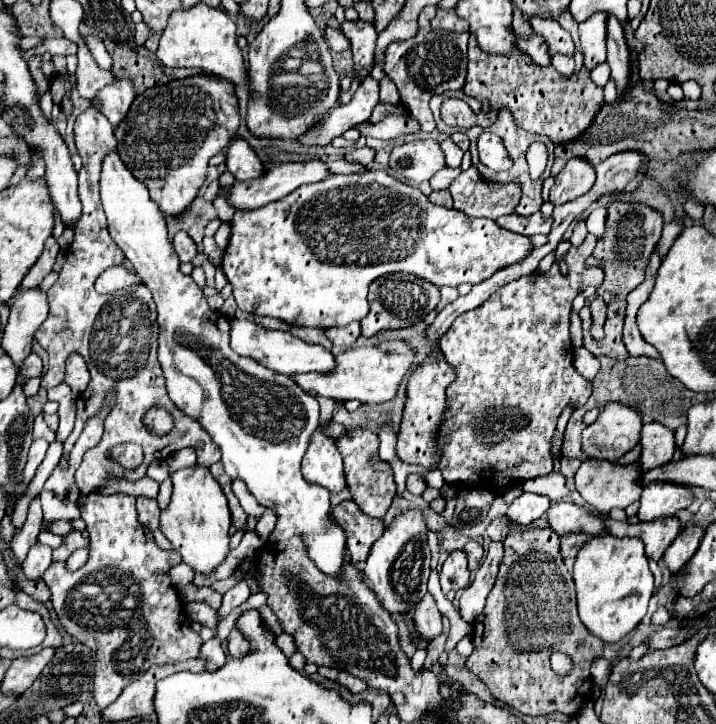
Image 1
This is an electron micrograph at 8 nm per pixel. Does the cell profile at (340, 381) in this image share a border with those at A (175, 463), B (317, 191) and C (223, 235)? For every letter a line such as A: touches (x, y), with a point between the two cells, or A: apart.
A: apart
B: apart
C: apart

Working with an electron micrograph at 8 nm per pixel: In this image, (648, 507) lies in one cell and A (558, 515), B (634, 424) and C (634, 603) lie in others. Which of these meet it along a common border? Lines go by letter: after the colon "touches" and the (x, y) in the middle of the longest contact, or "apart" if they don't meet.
A: apart
B: apart
C: apart

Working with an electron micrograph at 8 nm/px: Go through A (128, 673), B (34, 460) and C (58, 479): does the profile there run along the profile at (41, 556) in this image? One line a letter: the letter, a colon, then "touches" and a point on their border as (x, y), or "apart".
A: touches (46, 570)
B: apart
C: apart

